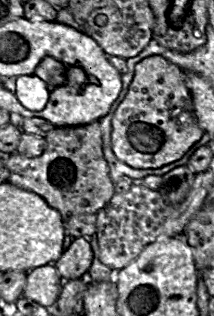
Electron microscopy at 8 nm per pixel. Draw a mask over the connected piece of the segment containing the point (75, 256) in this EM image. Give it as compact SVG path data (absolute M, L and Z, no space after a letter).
M84 237L73 238L68 249L54 263L63 281L85 277L93 260L90 240Z

